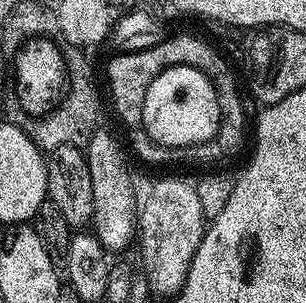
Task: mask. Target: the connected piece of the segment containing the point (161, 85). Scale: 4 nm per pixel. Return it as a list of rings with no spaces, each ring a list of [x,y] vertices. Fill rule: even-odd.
[[[186,65],[167,67],[159,75],[155,75],[151,87],[147,87],[147,95],[143,99],[141,115],[140,128],[144,129],[145,134],[155,144],[168,149],[187,149],[212,142],[219,131],[219,123],[221,122],[219,99],[211,79],[207,79],[207,75],[203,75],[203,71]]]

